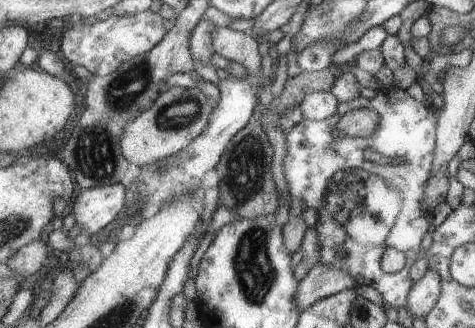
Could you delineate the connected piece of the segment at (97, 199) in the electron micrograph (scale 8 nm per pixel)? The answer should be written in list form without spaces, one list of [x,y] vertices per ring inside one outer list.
[[[124,184],[81,189],[72,206],[76,225],[85,236],[97,235],[126,209],[128,193]]]

